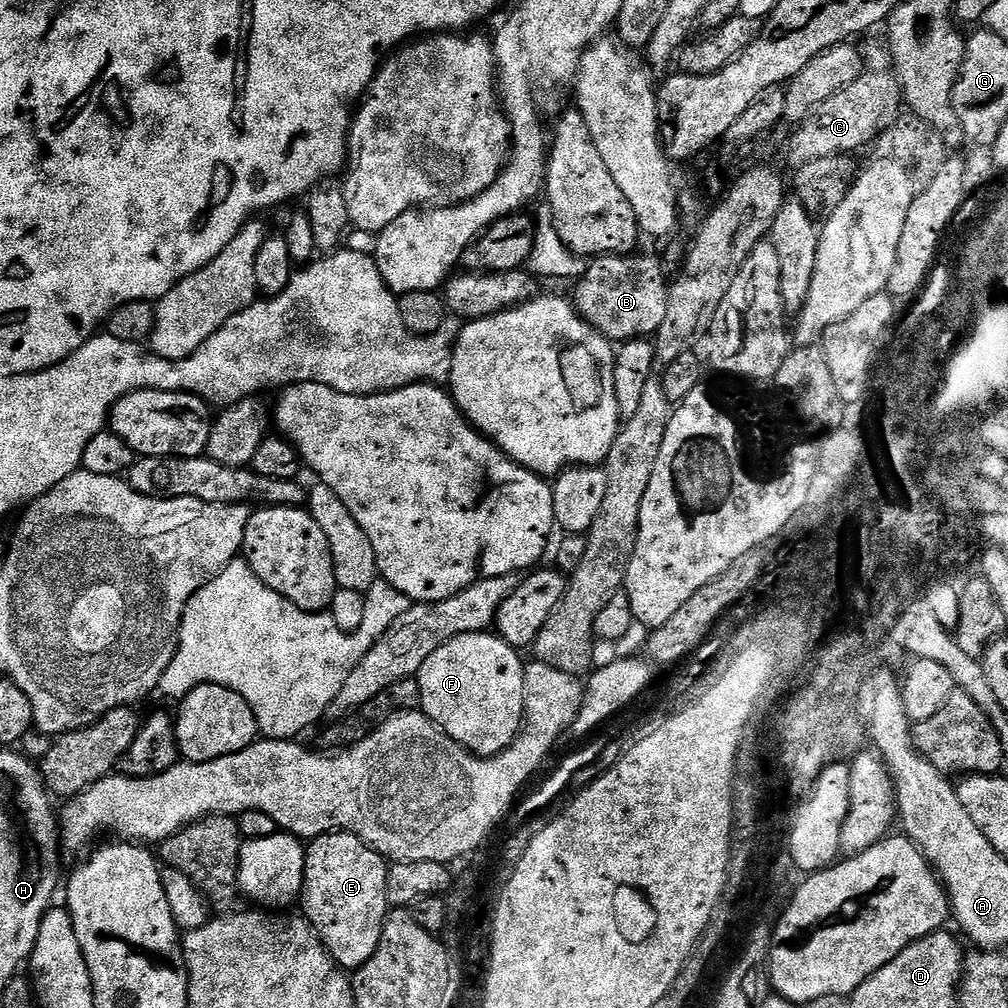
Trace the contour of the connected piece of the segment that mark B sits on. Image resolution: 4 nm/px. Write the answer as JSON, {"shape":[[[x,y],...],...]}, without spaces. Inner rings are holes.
{"shape":[[[629,254],[626,256],[598,256],[589,263],[583,276],[575,281],[570,303],[577,316],[595,332],[600,332],[609,342],[627,342],[641,338],[655,337],[656,332],[666,319],[668,305],[669,277],[664,277],[664,270],[652,256]]]}

